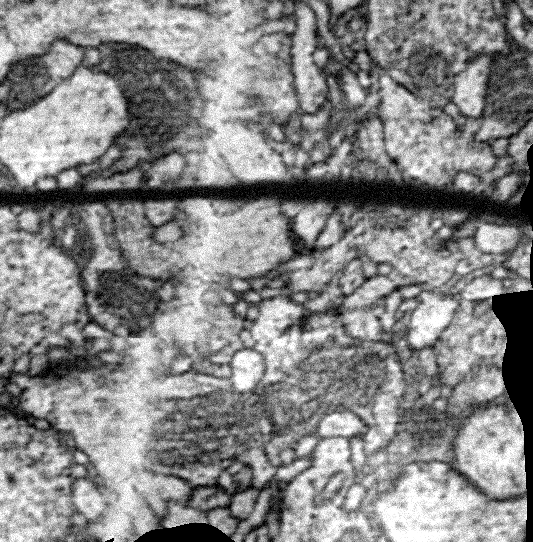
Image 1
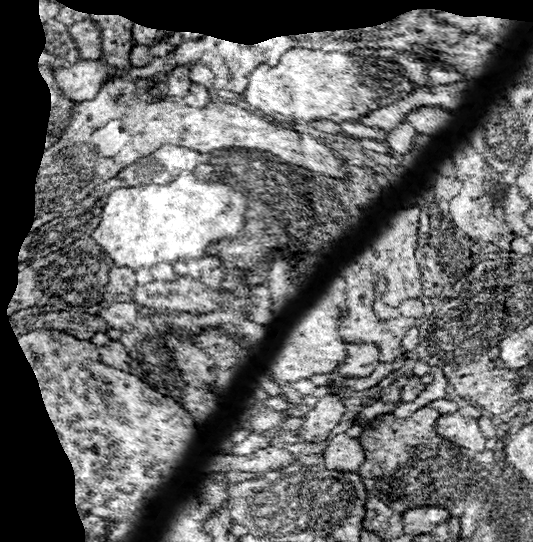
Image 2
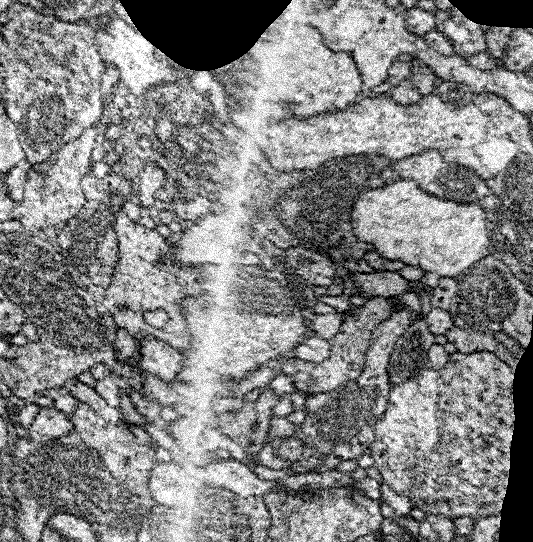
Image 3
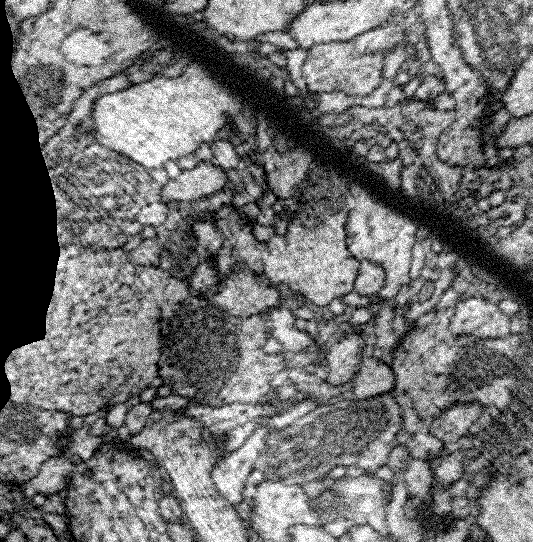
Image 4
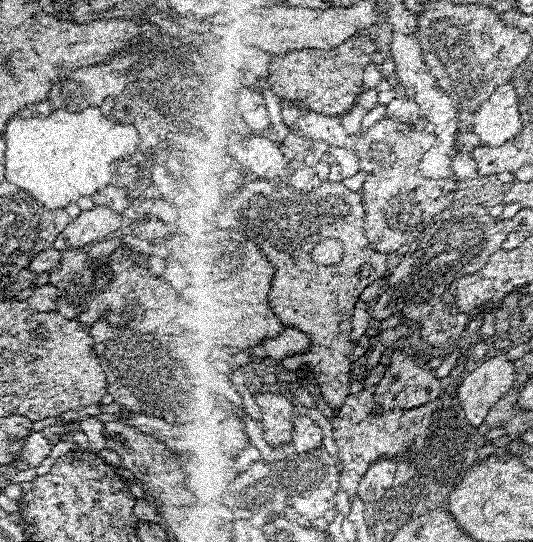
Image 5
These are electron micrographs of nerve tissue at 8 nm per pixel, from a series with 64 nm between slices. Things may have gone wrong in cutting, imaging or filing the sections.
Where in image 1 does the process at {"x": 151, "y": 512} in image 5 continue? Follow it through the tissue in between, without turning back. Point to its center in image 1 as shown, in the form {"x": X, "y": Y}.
{"x": 86, "y": 499}

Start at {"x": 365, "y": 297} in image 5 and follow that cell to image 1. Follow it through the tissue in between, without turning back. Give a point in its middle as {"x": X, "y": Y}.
{"x": 329, "y": 235}

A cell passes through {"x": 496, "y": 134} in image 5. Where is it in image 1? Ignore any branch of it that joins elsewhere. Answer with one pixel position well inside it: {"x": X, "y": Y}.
{"x": 469, "y": 88}

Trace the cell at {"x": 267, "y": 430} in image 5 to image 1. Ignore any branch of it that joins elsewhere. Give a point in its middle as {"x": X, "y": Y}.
{"x": 275, "y": 315}

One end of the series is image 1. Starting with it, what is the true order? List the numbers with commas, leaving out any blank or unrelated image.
1, 3, 2, 4, 5

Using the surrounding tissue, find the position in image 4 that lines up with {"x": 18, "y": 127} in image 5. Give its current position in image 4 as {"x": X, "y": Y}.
{"x": 95, "y": 101}

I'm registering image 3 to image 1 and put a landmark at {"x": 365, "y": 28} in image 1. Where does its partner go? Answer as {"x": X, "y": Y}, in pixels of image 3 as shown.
{"x": 105, "y": 98}

